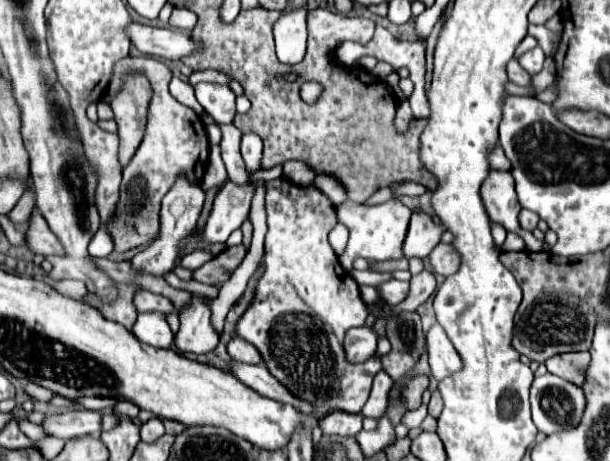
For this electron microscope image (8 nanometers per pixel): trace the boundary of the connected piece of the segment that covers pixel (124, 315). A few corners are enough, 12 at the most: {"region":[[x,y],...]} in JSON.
{"region":[[118,286],[118,298],[102,304],[88,294],[84,302],[98,308],[104,318],[130,330],[138,316],[134,292],[138,286]]}

